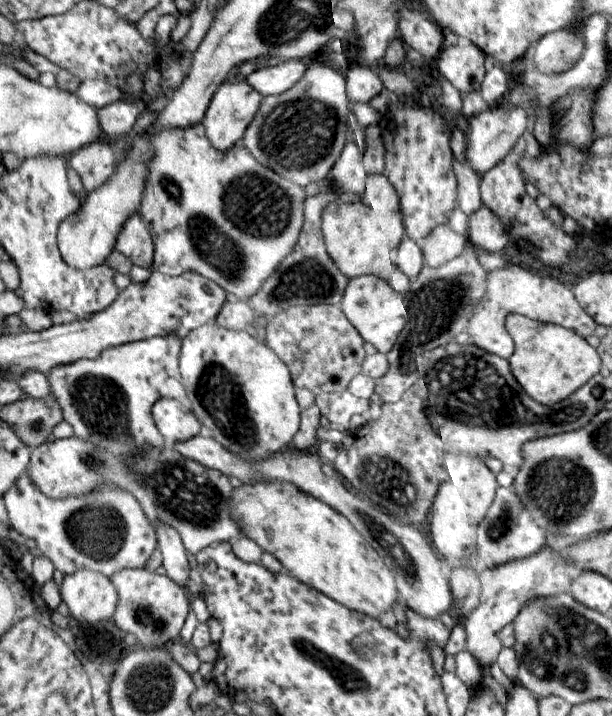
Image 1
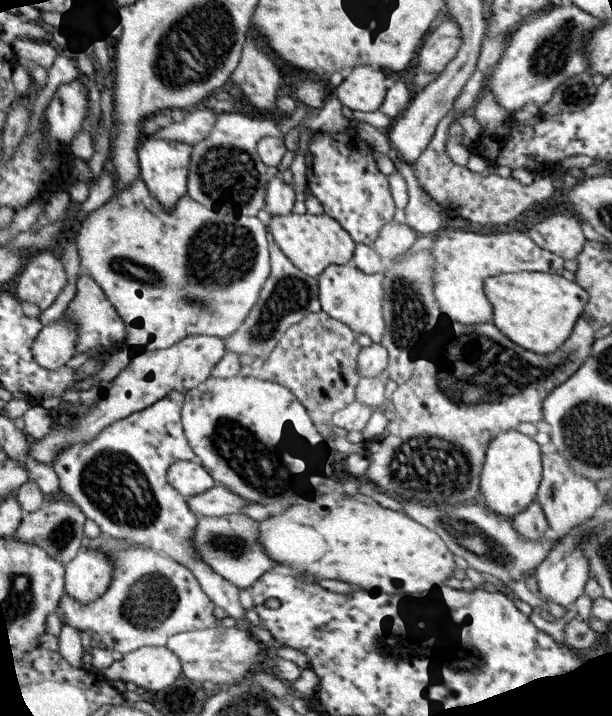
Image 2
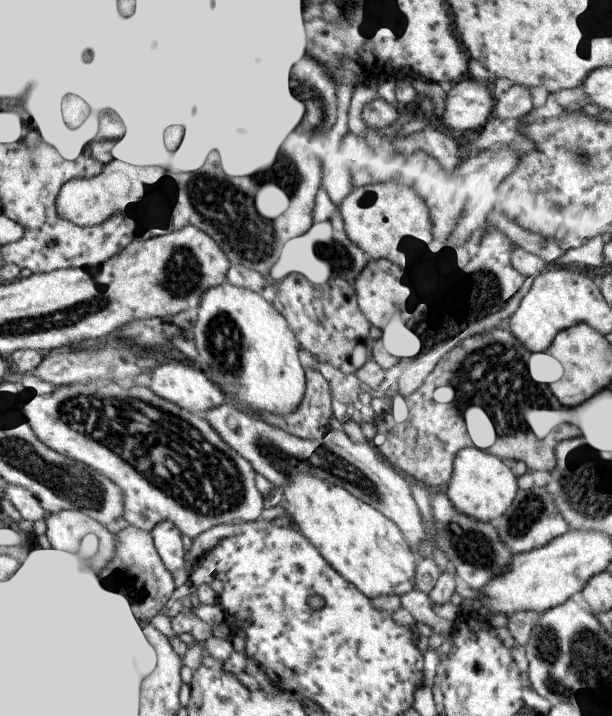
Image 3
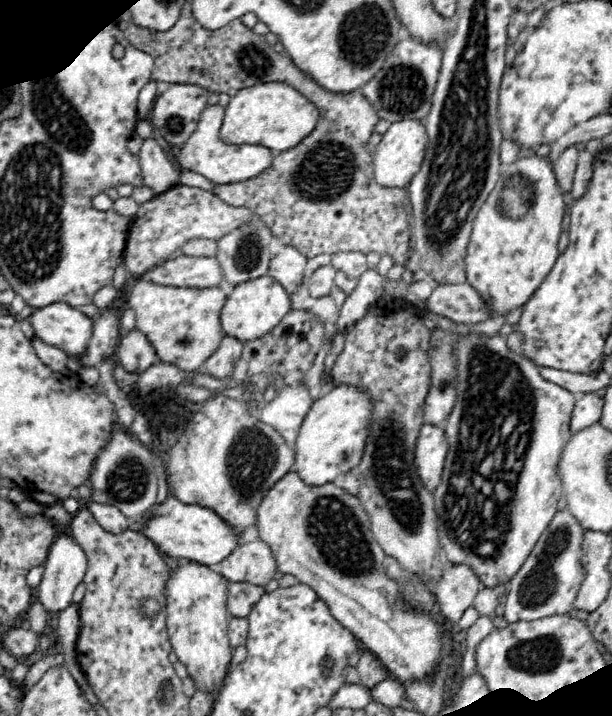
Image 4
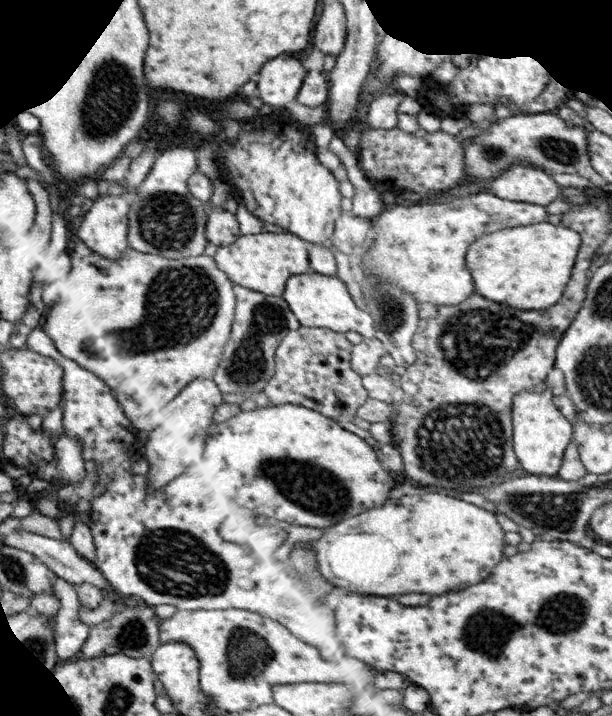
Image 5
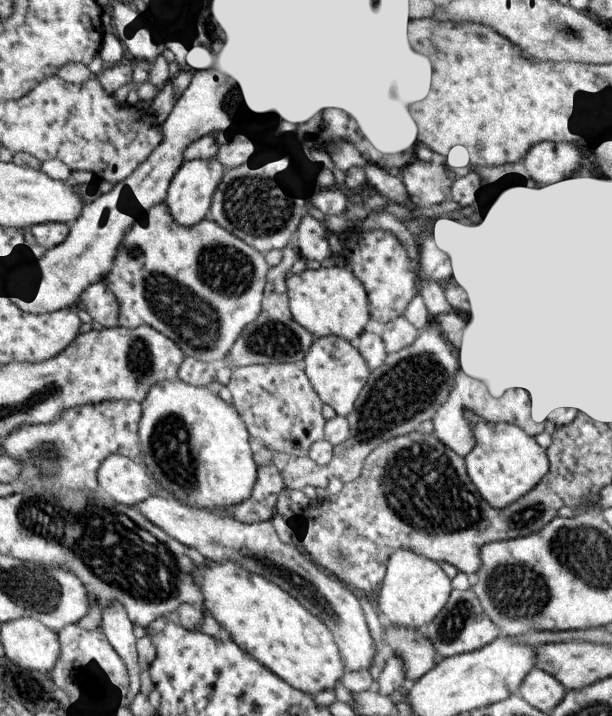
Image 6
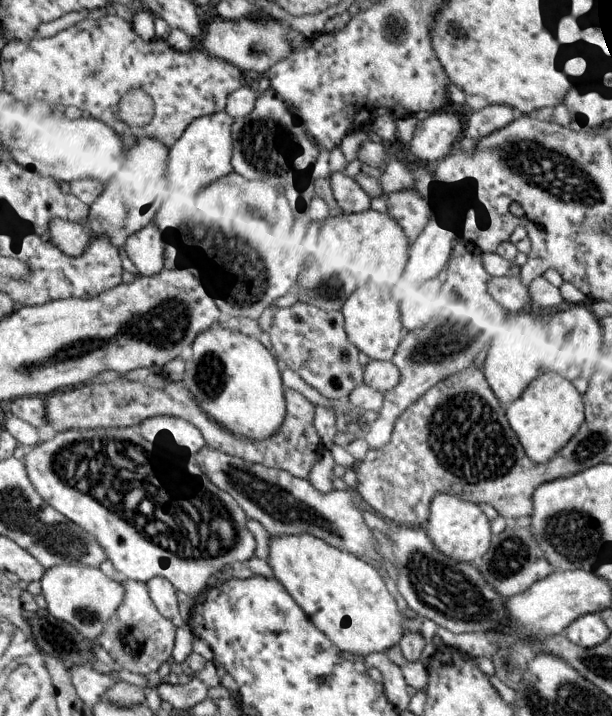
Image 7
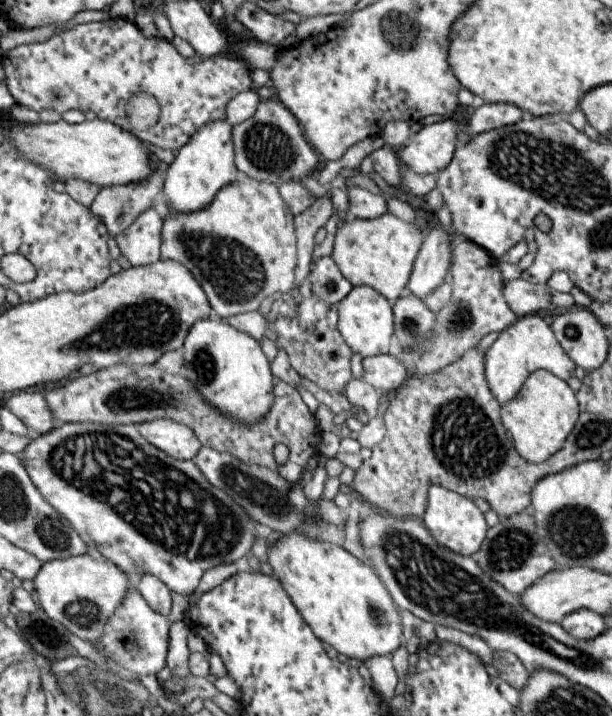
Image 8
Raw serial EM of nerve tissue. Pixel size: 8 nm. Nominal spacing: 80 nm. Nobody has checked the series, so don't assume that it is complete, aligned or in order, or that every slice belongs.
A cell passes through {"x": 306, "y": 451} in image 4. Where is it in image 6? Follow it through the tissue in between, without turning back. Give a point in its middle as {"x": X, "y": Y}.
{"x": 192, "y": 445}

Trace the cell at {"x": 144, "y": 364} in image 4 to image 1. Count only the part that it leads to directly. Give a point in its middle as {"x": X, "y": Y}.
{"x": 349, "y": 172}

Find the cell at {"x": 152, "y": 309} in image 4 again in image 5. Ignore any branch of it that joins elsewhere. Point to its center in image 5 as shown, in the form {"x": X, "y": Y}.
{"x": 264, "y": 264}

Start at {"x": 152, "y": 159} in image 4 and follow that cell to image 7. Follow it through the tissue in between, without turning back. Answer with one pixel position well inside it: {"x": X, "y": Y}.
{"x": 510, "y": 294}

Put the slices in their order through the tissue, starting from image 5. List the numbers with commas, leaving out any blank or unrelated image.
5, 2, 1, 6, 3, 7, 8, 4

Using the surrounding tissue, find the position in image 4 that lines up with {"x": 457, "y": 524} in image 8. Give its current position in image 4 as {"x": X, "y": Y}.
{"x": 404, "y": 153}

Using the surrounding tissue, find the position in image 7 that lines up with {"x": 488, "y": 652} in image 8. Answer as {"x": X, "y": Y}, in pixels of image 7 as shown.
{"x": 495, "y": 655}

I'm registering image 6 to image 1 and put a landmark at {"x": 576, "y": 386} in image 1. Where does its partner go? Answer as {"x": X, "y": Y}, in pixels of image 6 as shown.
{"x": 528, "y": 490}

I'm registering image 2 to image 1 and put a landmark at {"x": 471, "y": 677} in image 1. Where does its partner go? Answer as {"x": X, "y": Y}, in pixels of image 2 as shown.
{"x": 558, "y": 615}

